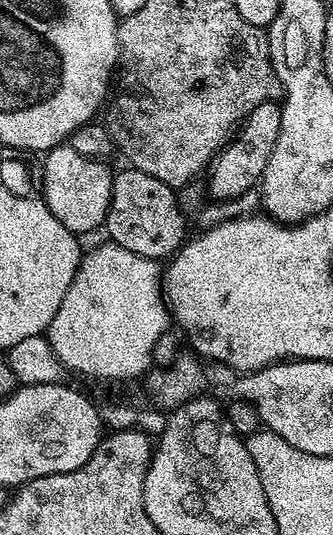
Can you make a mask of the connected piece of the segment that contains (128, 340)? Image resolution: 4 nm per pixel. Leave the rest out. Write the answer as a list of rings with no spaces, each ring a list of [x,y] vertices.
[[[111,242],[103,243],[98,245],[93,252],[83,253],[78,270],[70,282],[70,290],[66,290],[66,298],[62,298],[62,306],[58,306],[58,314],[54,314],[54,322],[50,322],[46,335],[54,354],[64,363],[69,373],[77,372],[78,375],[85,376],[88,380],[136,380],[140,375],[141,379],[153,367],[151,351],[154,348],[154,342],[160,334],[169,331],[170,328],[170,313],[162,291],[162,268],[157,261],[134,254],[122,246]]]

